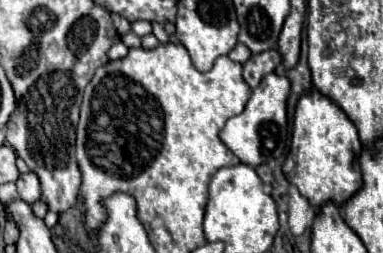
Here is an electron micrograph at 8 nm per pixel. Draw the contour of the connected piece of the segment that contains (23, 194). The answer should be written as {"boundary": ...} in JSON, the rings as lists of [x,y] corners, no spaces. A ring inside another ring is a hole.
{"boundary":[[[34,172],[20,174],[16,180],[16,186],[18,186],[18,194],[24,202],[32,204],[32,202],[40,200],[40,182],[38,182],[38,176]]]}

